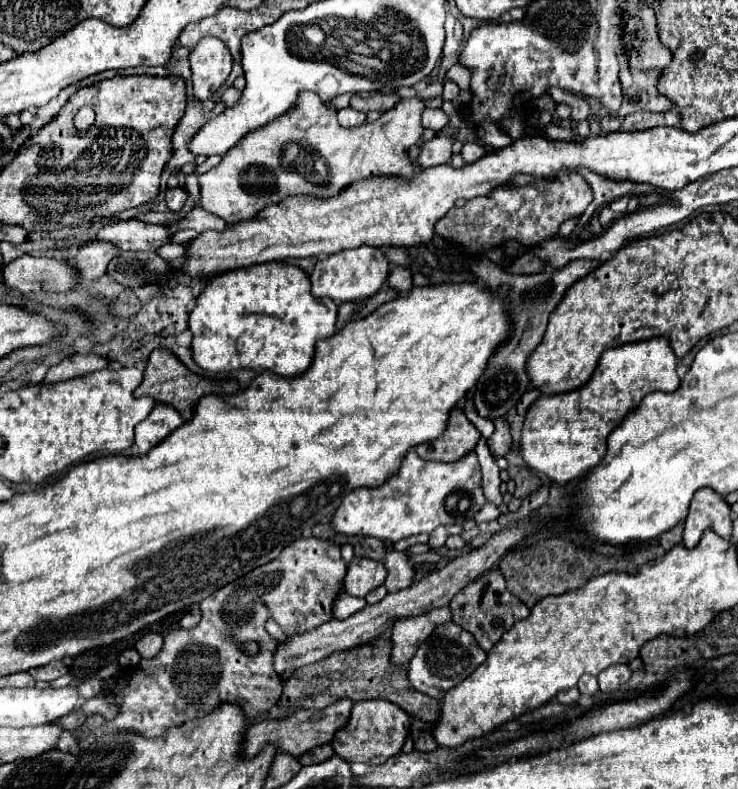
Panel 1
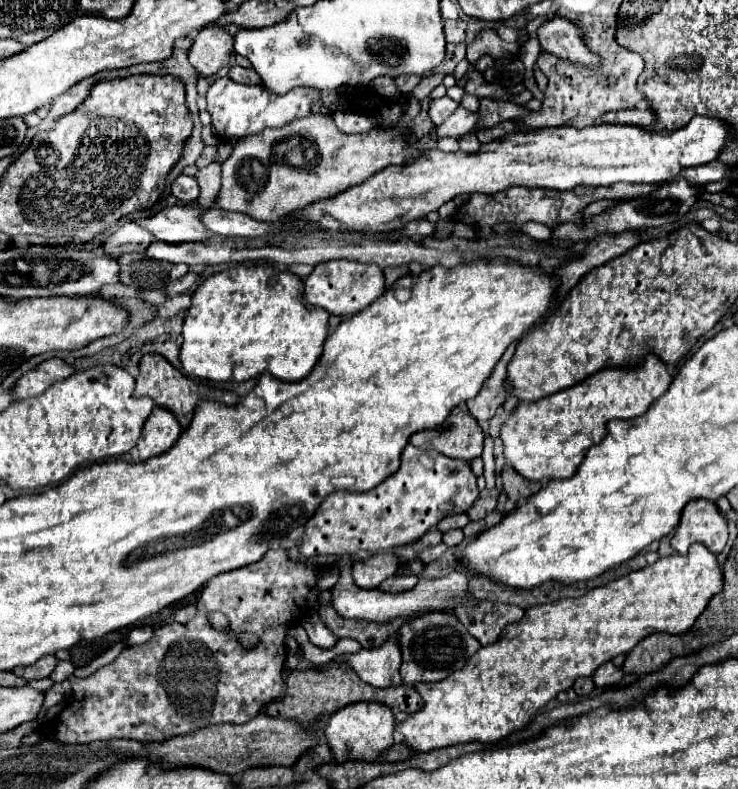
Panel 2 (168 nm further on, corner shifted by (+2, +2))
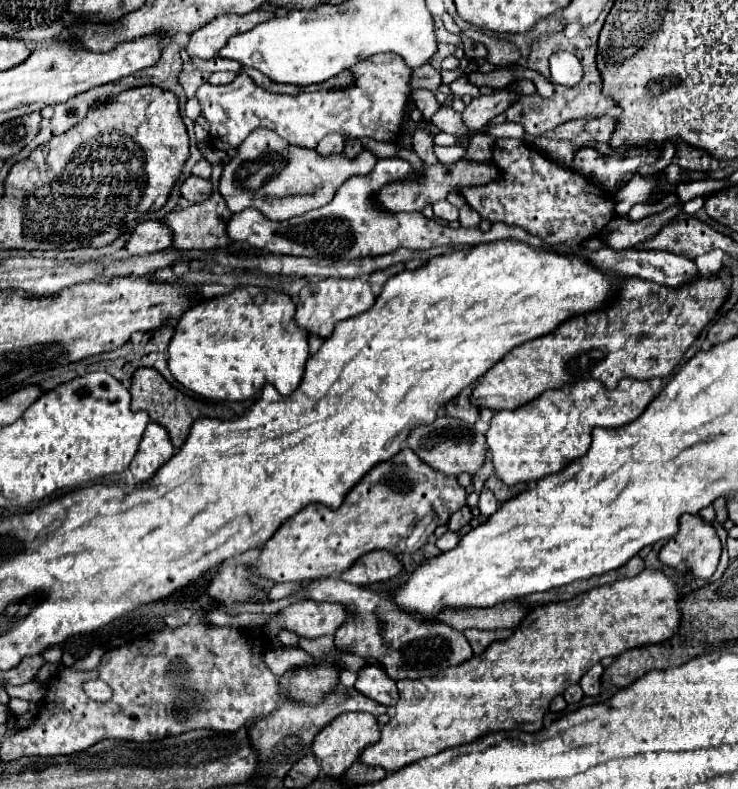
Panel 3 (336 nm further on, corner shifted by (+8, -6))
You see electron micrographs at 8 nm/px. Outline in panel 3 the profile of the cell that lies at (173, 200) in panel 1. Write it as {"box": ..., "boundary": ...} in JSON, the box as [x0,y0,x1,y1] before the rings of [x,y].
{"box":[181,177,211,203],"boundary":[[[187,177],[181,183],[181,197],[187,199],[189,203],[201,203],[209,197],[211,193],[211,183],[209,179],[201,179],[201,177]]]}

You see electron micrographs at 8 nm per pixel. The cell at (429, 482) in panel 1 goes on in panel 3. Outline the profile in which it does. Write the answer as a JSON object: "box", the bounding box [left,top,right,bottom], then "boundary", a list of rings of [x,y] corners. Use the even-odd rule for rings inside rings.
{"box":[253,447,467,583],"boundary":[[[405,447],[385,465],[371,469],[349,491],[341,507],[331,509],[321,503],[311,503],[293,515],[293,519],[285,521],[269,543],[263,545],[253,573],[275,583],[289,583],[297,581],[297,565],[301,565],[301,581],[311,581],[343,573],[361,555],[377,549],[393,555],[413,553],[425,545],[427,537],[441,523],[435,507],[443,507],[443,523],[447,523],[455,511],[465,507],[465,499],[467,493],[457,483],[457,477],[437,473]],[[297,553],[301,561],[297,561]]]}

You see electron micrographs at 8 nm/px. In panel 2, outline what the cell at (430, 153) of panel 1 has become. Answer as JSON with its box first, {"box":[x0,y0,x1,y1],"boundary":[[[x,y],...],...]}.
{"box":[437,105,479,137],"boundary":[[[459,105],[459,109],[443,125],[437,127],[437,137],[445,137],[445,135],[461,137],[465,133],[471,133],[477,127],[477,123],[479,123],[479,111],[473,113]]]}

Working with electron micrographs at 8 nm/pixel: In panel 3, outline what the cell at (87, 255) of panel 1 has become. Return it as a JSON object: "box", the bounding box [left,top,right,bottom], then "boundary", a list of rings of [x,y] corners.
{"box":[125,221,171,255],"boundary":[[[159,221],[139,223],[131,231],[129,239],[125,241],[125,251],[129,255],[147,255],[147,253],[169,249],[169,247],[171,247],[169,229],[165,229],[165,225],[161,225]]]}

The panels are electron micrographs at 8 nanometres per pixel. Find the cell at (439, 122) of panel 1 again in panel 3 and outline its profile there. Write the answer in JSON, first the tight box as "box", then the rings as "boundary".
{"box":[431,105,467,139],"boundary":[[[441,105],[437,109],[437,113],[431,117],[433,125],[439,129],[439,131],[445,131],[445,133],[451,133],[455,135],[457,139],[461,139],[463,135],[467,135],[467,129],[463,127],[463,121],[461,121],[461,113],[455,113],[449,105]]]}

